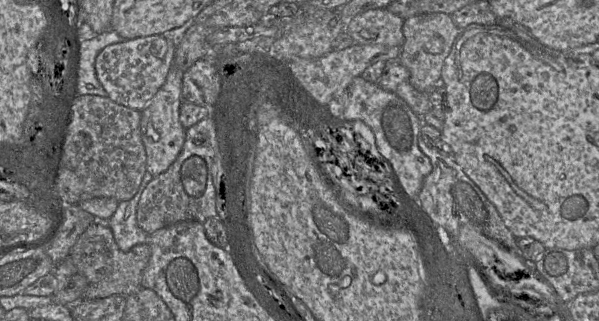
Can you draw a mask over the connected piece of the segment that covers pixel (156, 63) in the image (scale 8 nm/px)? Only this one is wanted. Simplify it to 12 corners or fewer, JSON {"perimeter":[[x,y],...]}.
{"perimeter":[[163,35],[111,44],[95,60],[114,103],[142,111],[175,46]]}

